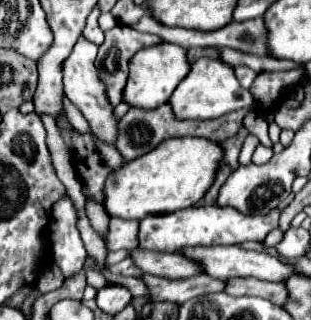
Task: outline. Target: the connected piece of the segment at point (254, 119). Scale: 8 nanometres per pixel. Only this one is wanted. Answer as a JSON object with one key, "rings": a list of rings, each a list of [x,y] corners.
{"rings":[[[249,112],[244,119],[244,127],[247,130],[255,134],[260,143],[266,147],[272,147],[273,143],[271,142],[268,135],[269,124],[264,119],[263,115],[259,112]]]}

